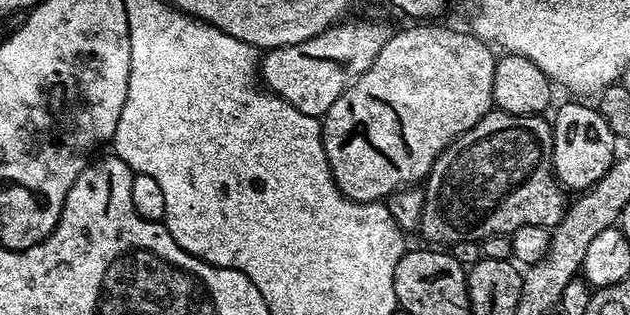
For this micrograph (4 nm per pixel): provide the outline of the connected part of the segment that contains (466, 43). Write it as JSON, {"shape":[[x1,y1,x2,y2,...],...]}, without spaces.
{"shape":[[409,26,413,27,399,32,398,35,397,32,390,34,389,39,383,45,383,49,379,49,379,57,375,57,375,61,371,61,371,69,367,69,367,73,360,75,341,94,339,101,335,101,335,105,331,105,331,109,327,109,327,113,321,119,321,140,323,141,323,149,327,153,327,161,329,162,329,168,333,174,335,185,347,198,354,199,357,203,385,201,388,200,394,191,399,191,428,180,429,170,435,165,437,158,460,135,467,133,467,129,471,129,484,115,488,115,490,111,494,110,493,86,495,85,495,65,497,64,498,56,490,44,484,43,482,39,470,37,468,34,465,36,456,35,453,31,424,31,421,28,424,26]]}

